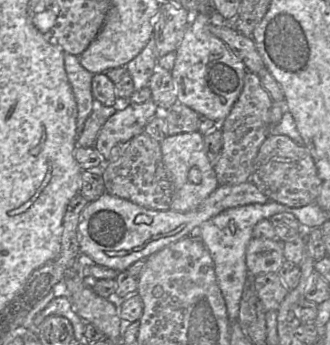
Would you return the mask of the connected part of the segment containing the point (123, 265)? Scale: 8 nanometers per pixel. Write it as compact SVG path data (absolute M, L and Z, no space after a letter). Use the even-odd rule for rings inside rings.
M250 180L238 185L219 185L197 209L189 212L176 212L170 209L164 211L146 209L129 200L105 192L96 200L88 202L81 212L81 219L78 224L80 254L85 257L88 264L95 263L122 272L136 261L146 259L165 246L190 236L196 226L226 209L246 204L264 204L268 201L267 196L261 193Z

